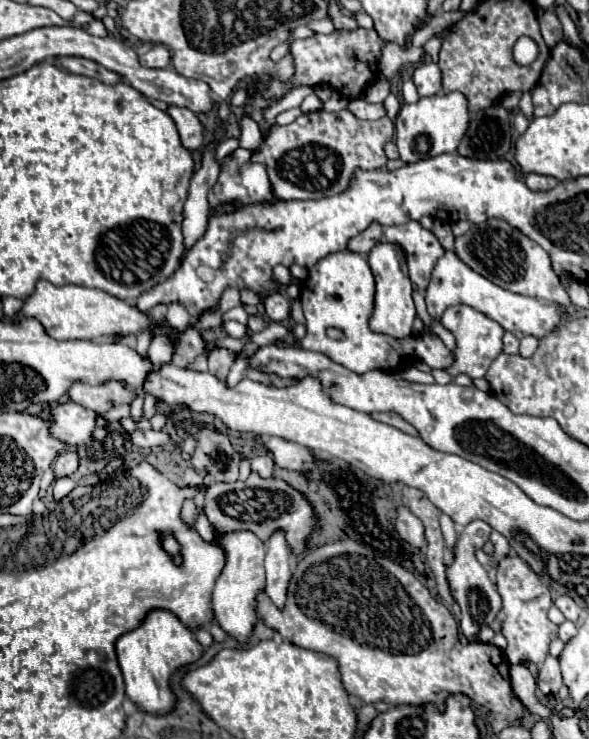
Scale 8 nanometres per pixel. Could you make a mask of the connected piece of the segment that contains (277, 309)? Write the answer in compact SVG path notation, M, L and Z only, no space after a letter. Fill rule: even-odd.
M275 292L275 294L269 294L269 296L263 300L263 308L265 308L265 314L267 314L269 320L283 322L283 320L289 316L291 300L289 300L285 294Z

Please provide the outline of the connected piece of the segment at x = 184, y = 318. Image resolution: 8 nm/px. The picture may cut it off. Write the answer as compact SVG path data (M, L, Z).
M171 302L169 312L167 312L167 322L169 322L169 326L179 328L179 330L183 330L187 324L191 324L191 316L189 316L185 304Z

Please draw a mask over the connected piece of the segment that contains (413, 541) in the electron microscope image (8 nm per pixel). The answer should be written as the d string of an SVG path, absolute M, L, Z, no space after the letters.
M399 506L397 508L397 518L395 518L395 530L397 534L409 542L415 548L423 548L425 546L425 536L423 536L423 524L421 520L407 508L407 506Z

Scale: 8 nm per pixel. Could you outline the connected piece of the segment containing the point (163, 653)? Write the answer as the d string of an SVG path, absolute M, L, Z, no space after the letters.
M161 608L149 610L139 628L119 636L115 650L125 678L127 696L151 714L167 714L175 706L175 696L169 688L171 674L179 666L199 660L203 654L203 646L195 640L189 626L185 626L173 612Z

